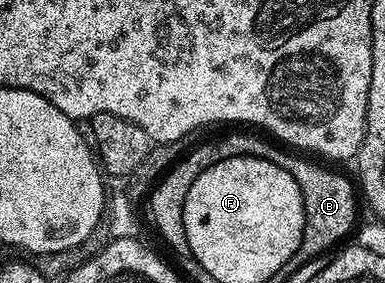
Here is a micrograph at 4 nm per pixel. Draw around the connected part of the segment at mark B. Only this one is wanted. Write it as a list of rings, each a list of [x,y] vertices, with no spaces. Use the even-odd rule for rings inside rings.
[[[248,132],[248,156],[253,158],[269,158],[272,162],[277,162],[282,168],[294,176],[298,188],[302,192],[302,204],[304,205],[304,231],[302,240],[294,252],[291,265],[304,266],[311,258],[316,258],[319,254],[324,254],[335,242],[343,243],[348,233],[350,235],[357,229],[356,222],[356,198],[358,202],[358,190],[344,174],[339,174],[336,169],[328,164],[321,164],[311,157],[300,152],[293,152],[288,148],[281,148],[275,141],[267,140],[263,142],[259,138],[261,135],[256,132]]]

